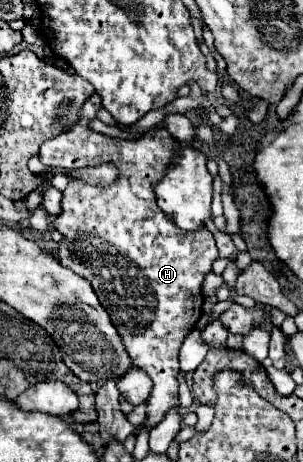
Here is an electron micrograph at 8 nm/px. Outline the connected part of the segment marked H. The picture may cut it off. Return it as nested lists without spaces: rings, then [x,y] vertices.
[[[92,94],[88,102],[82,106],[78,122],[70,126],[70,130],[42,144],[40,162],[66,168],[68,172],[74,172],[86,166],[106,164],[106,162],[112,162],[118,168],[118,178],[112,186],[90,186],[82,180],[72,178],[62,192],[62,212],[54,218],[52,228],[58,230],[64,238],[62,242],[58,242],[58,260],[66,268],[70,268],[74,274],[80,274],[92,284],[102,306],[110,314],[112,324],[118,328],[118,334],[122,336],[134,366],[142,368],[154,382],[152,396],[146,404],[146,422],[134,428],[134,436],[136,436],[138,430],[152,430],[158,422],[164,420],[164,416],[172,408],[180,408],[178,352],[186,334],[196,326],[198,318],[202,316],[202,304],[204,304],[202,282],[206,274],[212,270],[212,262],[218,258],[218,248],[216,248],[214,234],[210,234],[208,229],[201,229],[201,232],[180,230],[178,226],[172,224],[172,220],[162,210],[158,210],[154,182],[158,182],[158,178],[166,174],[170,156],[176,150],[174,148],[176,140],[168,134],[168,130],[156,128],[132,142],[110,138],[98,132],[92,132],[88,128],[88,122],[96,118],[100,108],[102,108],[102,102],[98,94]]]

